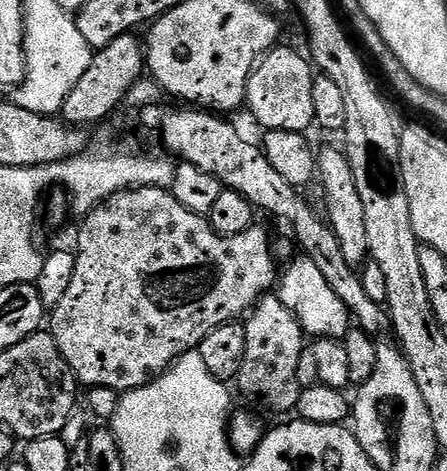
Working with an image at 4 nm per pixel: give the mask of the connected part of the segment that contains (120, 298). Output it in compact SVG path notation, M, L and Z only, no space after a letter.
M137 186L130 190L119 191L105 202L99 203L92 211L84 215L80 222L81 231L77 234L77 246L75 245L77 256L75 277L71 279L63 300L59 300L59 304L52 307L47 326L55 344L59 344L59 352L63 352L63 360L67 360L78 383L85 388L97 386L124 392L138 390L140 386L154 382L178 358L184 358L186 354L196 351L201 341L211 332L215 332L215 328L228 322L244 319L249 311L276 287L279 281L279 265L277 266L276 260L273 259L273 246L269 243L269 234L261 227L261 224L255 224L247 232L239 232L239 236L223 236L215 232L215 228L211 228L206 215L196 214L183 208L183 204L175 200L172 189L163 186Z

